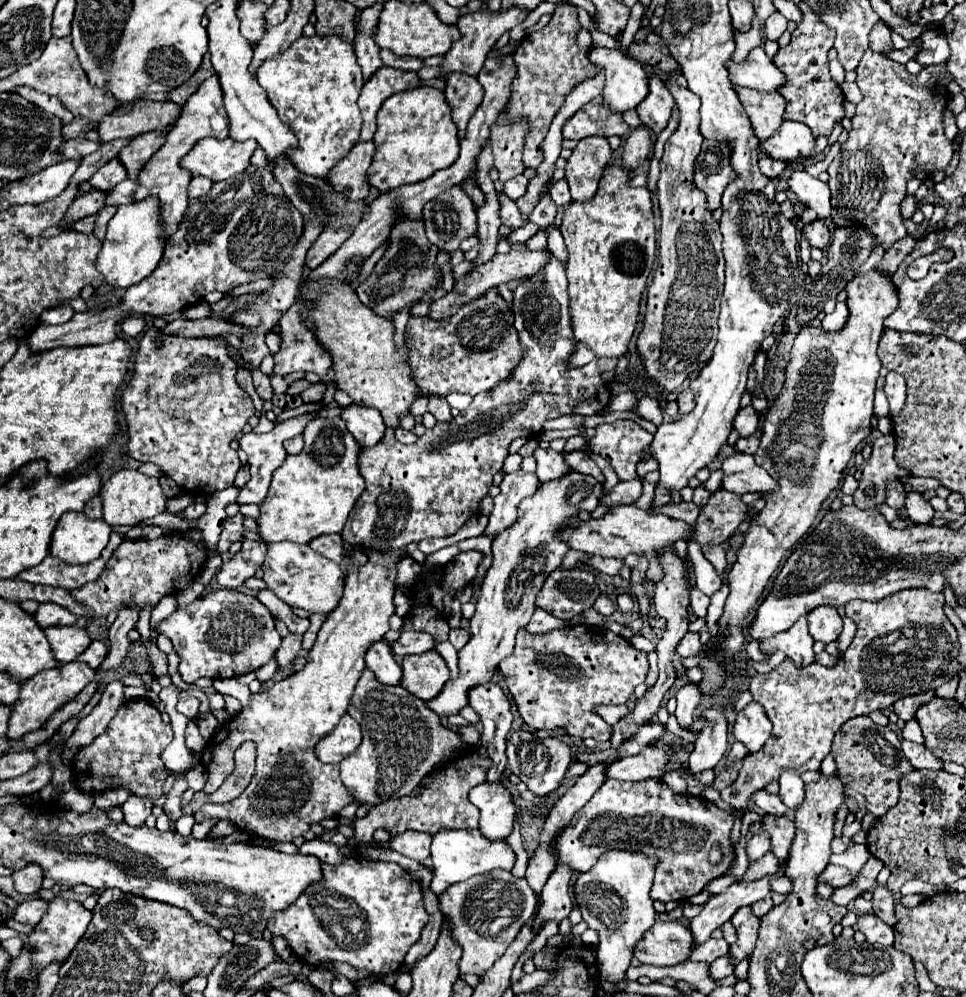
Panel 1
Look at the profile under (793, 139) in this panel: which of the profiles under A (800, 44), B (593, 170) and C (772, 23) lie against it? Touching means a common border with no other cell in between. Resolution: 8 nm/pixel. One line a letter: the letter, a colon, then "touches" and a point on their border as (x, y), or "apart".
A: touches (805, 125)
B: apart
C: apart

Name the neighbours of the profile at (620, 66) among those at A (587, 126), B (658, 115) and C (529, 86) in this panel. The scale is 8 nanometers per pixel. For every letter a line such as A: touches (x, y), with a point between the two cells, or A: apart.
A: touches (607, 108)
B: touches (646, 95)
C: touches (591, 60)

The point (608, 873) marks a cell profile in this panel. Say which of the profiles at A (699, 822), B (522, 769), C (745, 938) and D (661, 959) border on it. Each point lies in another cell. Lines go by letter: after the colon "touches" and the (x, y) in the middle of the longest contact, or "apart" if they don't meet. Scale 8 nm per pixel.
A: touches (623, 849)
B: apart
C: apart
D: touches (641, 938)

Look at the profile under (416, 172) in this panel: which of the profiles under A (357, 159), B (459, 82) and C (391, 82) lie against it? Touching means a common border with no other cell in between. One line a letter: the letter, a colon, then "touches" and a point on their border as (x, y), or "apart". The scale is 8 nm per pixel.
A: touches (370, 163)
B: touches (451, 114)
C: touches (384, 101)

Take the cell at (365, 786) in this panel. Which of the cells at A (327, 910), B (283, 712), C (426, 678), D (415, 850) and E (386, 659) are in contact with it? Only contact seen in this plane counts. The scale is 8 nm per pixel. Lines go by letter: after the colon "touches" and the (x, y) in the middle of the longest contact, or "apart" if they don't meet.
A: apart
B: touches (344, 784)
C: touches (412, 693)
D: apart
E: touches (379, 680)

